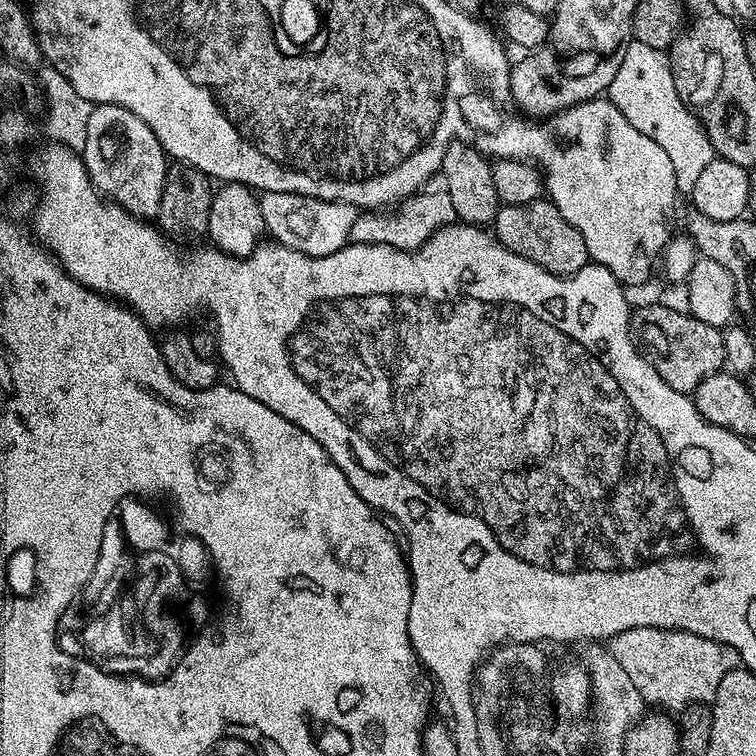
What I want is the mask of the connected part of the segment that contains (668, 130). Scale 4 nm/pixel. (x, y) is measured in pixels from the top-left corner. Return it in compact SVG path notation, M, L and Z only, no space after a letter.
M633 40L627 46L622 64L606 96L640 134L658 143L669 155L670 164L674 167L677 193L691 195L696 179L716 155L699 117L688 108L677 92L667 53L663 49Z

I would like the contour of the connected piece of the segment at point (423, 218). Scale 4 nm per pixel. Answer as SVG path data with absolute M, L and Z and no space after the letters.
M424 190L409 197L395 210L368 210L357 215L354 226L350 226L351 243L381 244L383 248L401 248L403 252L421 248L439 228L457 223L454 202L450 202L450 194L443 190L428 191Z

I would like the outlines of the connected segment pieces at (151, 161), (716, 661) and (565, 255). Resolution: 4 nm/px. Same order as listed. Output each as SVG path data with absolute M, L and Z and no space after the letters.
M98 104L93 107L89 122L86 125L86 142L82 153L83 171L88 173L92 185L98 189L107 199L117 203L131 214L141 218L156 218L159 214L159 204L162 202L163 186L169 178L169 157L164 147L154 138L154 130L138 118L130 110L126 110L117 104Z
M635 628L612 637L610 650L614 658L622 665L622 670L630 674L634 686L638 686L638 694L649 705L661 704L664 708L683 710L689 704L708 704L715 701L718 685L722 678L730 674L730 670L741 667L740 653L729 644L720 644L717 640L702 638L698 634L679 632L673 628Z
M547 198L522 205L501 206L496 211L494 235L502 246L506 246L506 250L542 266L556 276L570 277L590 263L588 247L582 234L578 234L578 230L574 230L574 226L570 226L562 214L558 214L558 206L554 206Z

